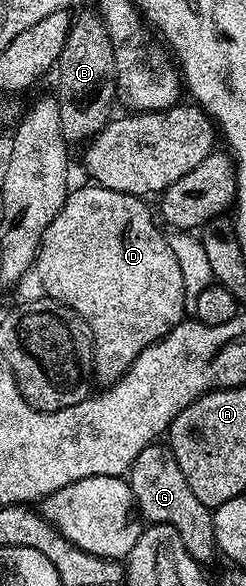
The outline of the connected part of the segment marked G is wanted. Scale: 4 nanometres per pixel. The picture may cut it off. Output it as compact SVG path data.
M152 444L143 449L133 460L129 471L131 491L139 508L139 513L148 523L169 524L177 528L189 556L201 564L208 564L217 558L215 544L215 515L212 507L201 504L197 500L193 488L189 488L189 480L185 480L185 472L181 472L181 464L172 456L170 449L163 444Z

